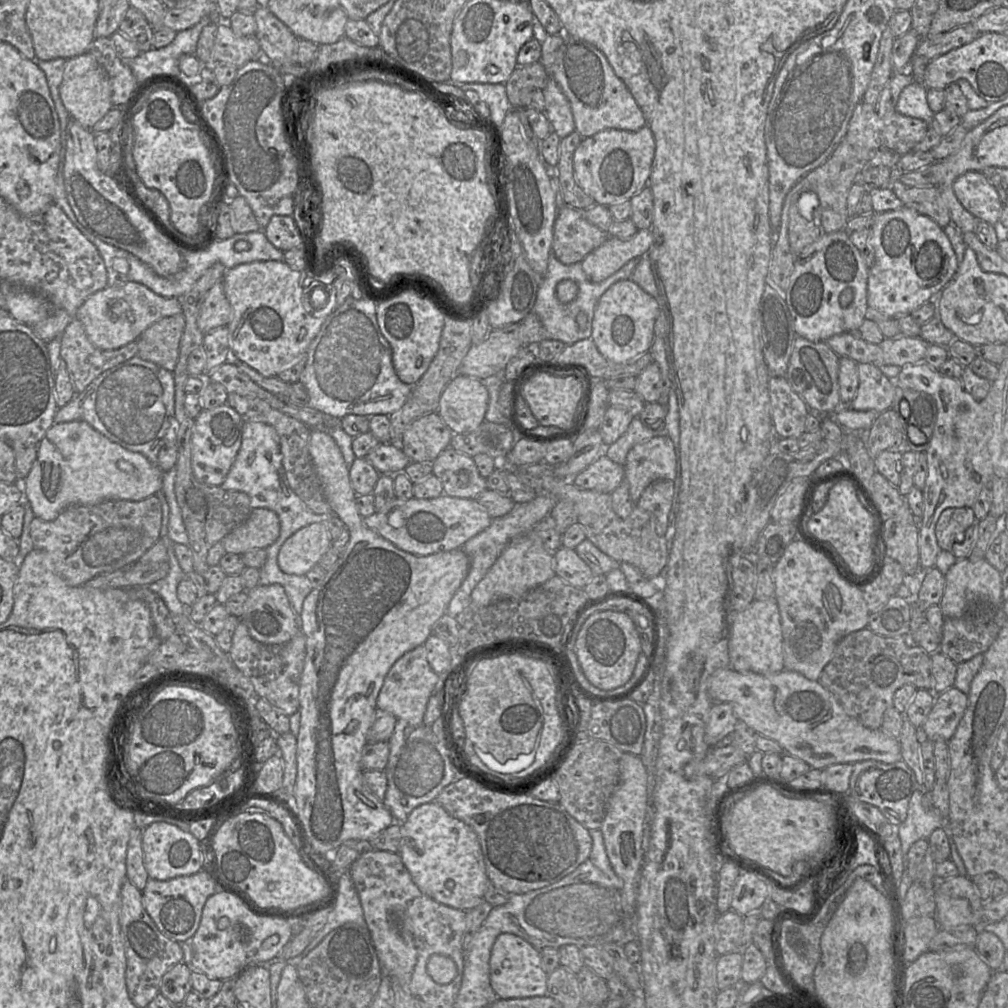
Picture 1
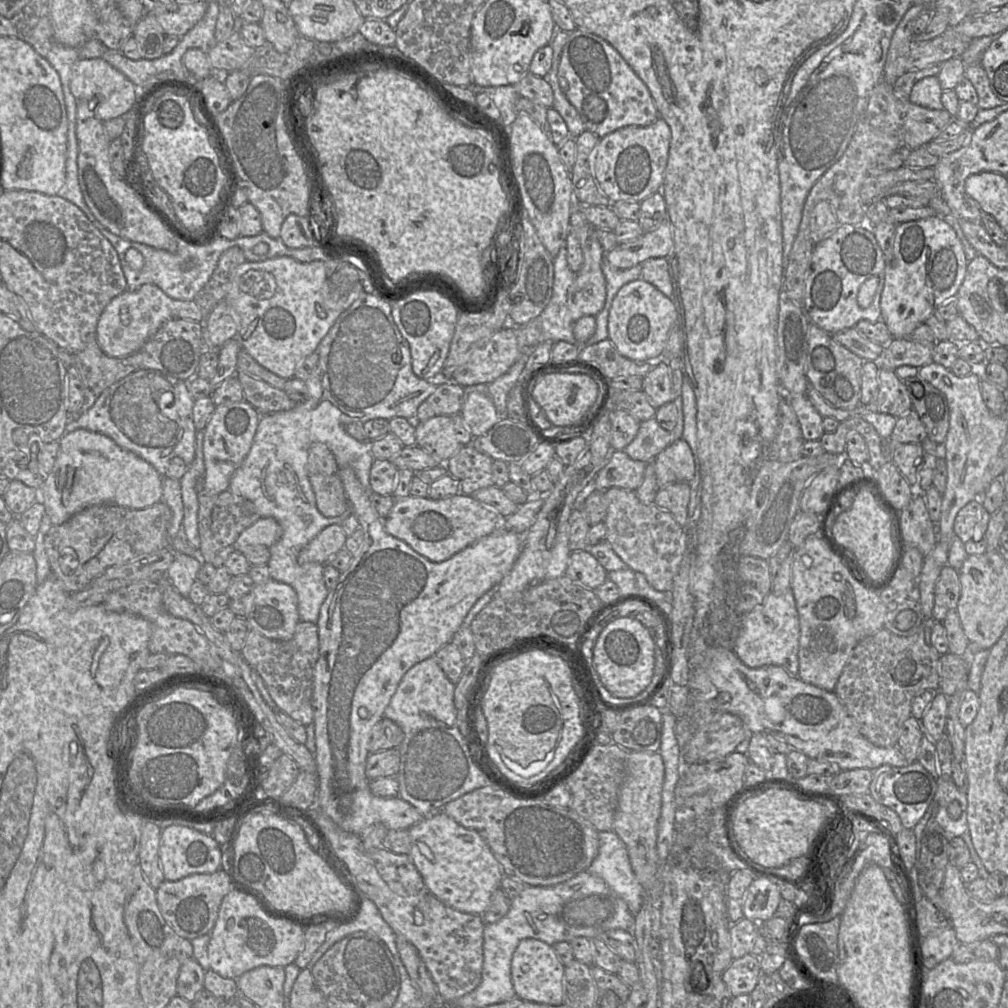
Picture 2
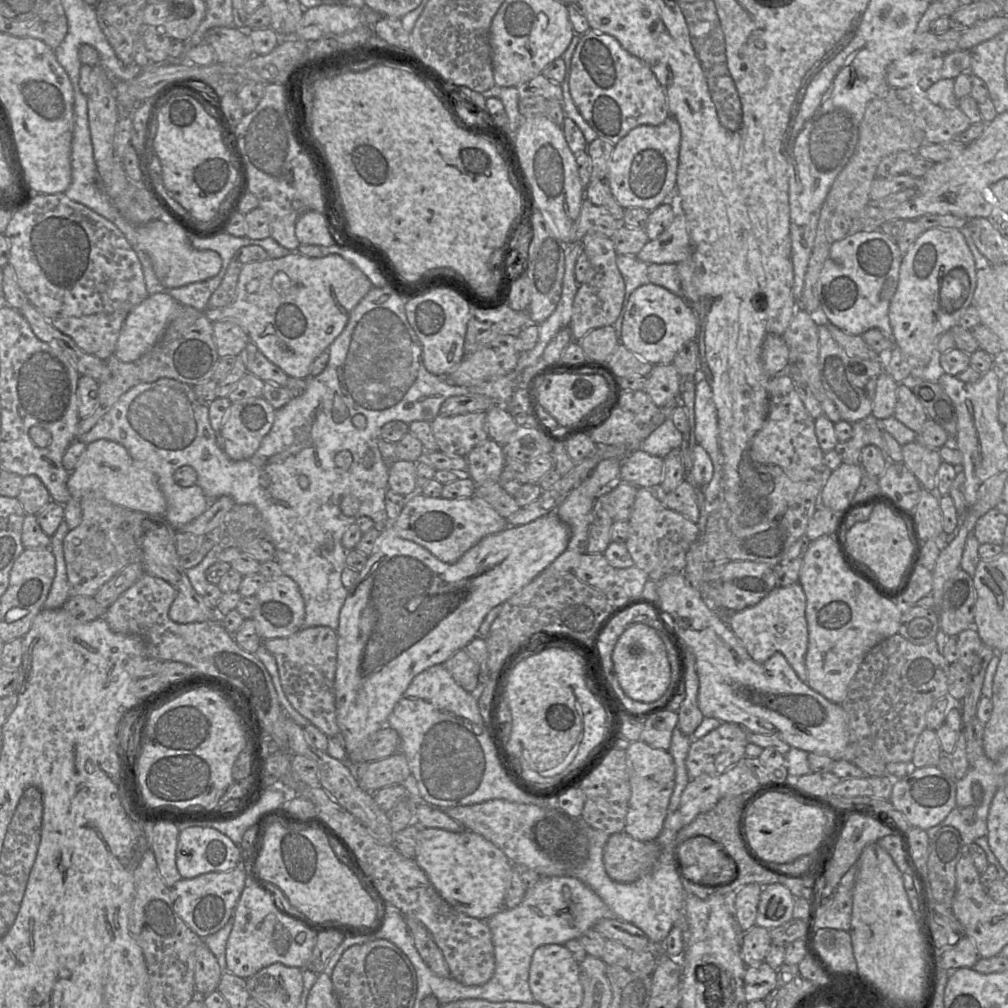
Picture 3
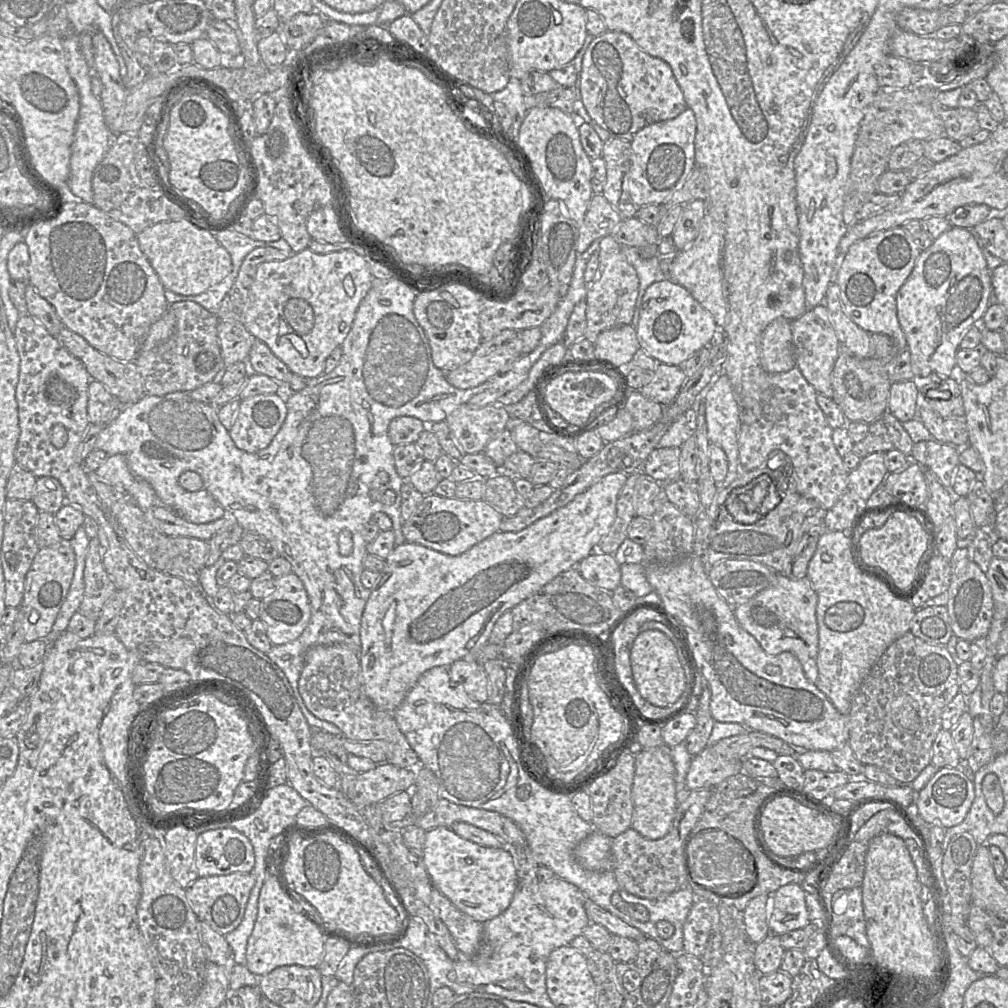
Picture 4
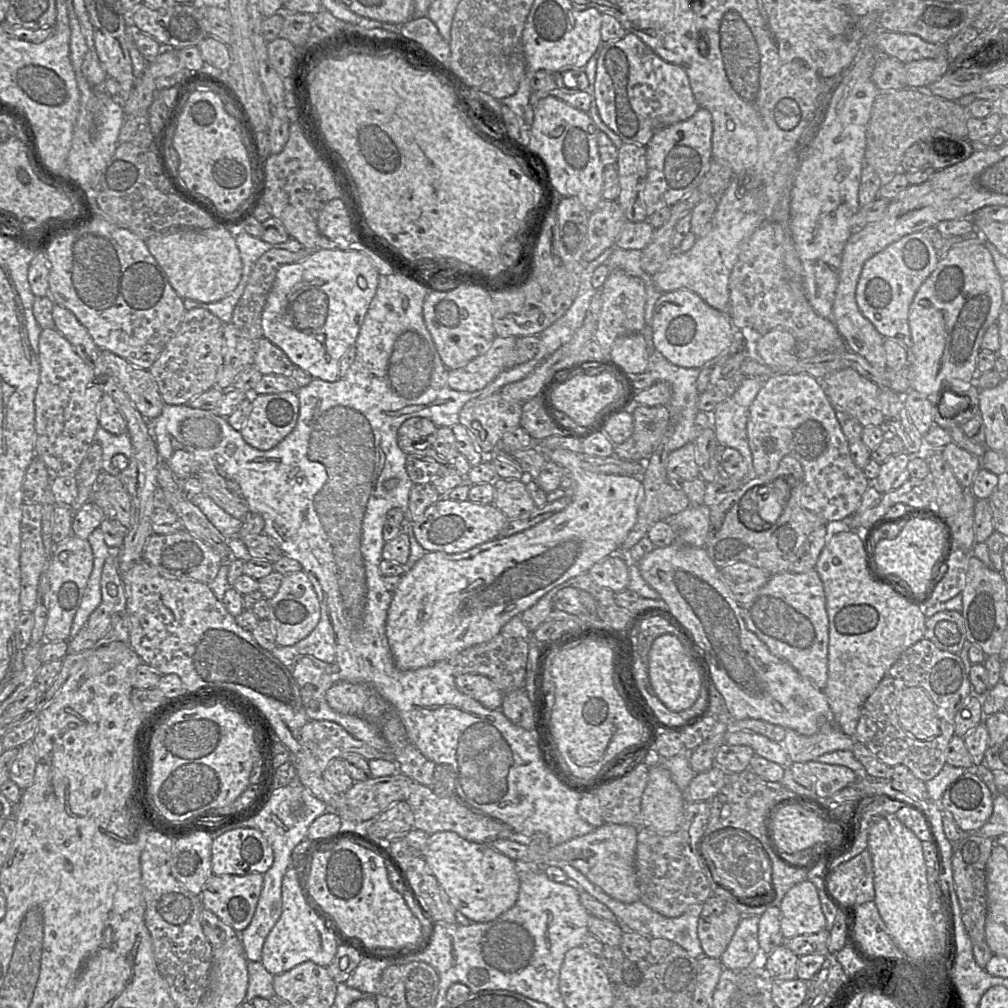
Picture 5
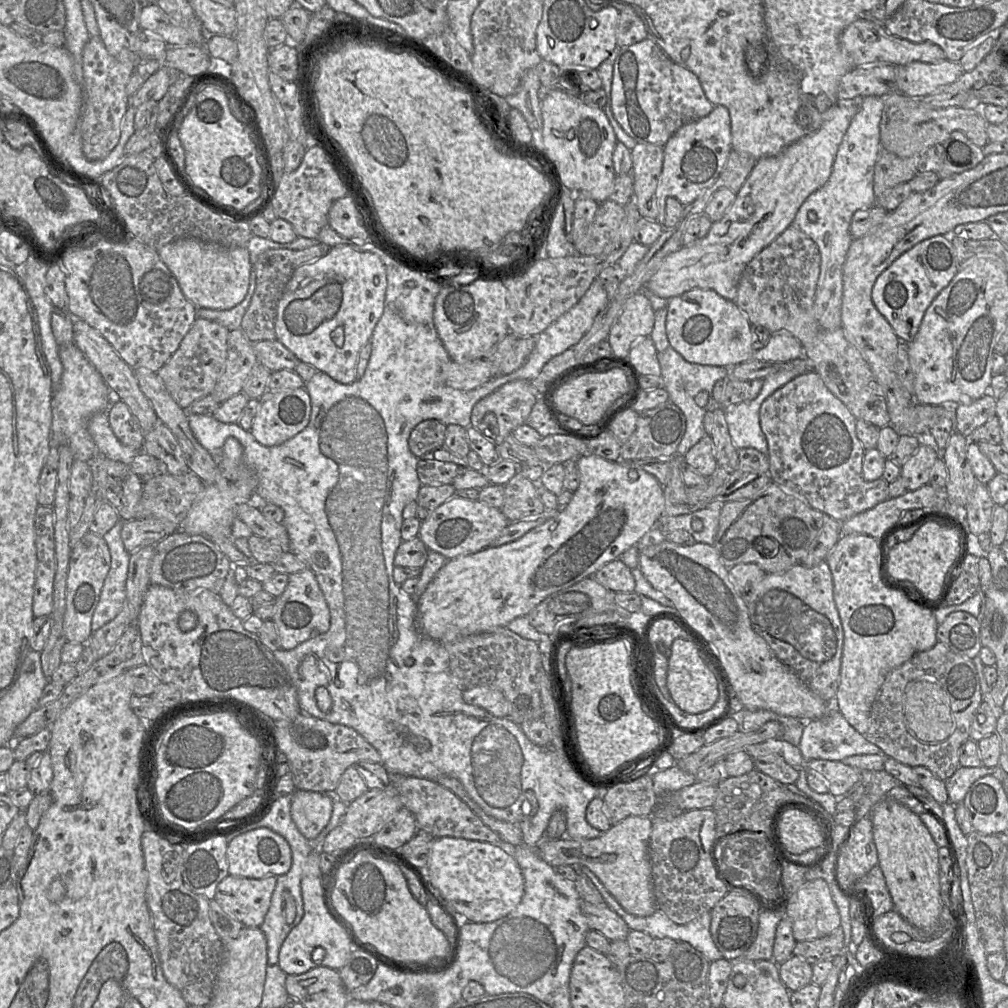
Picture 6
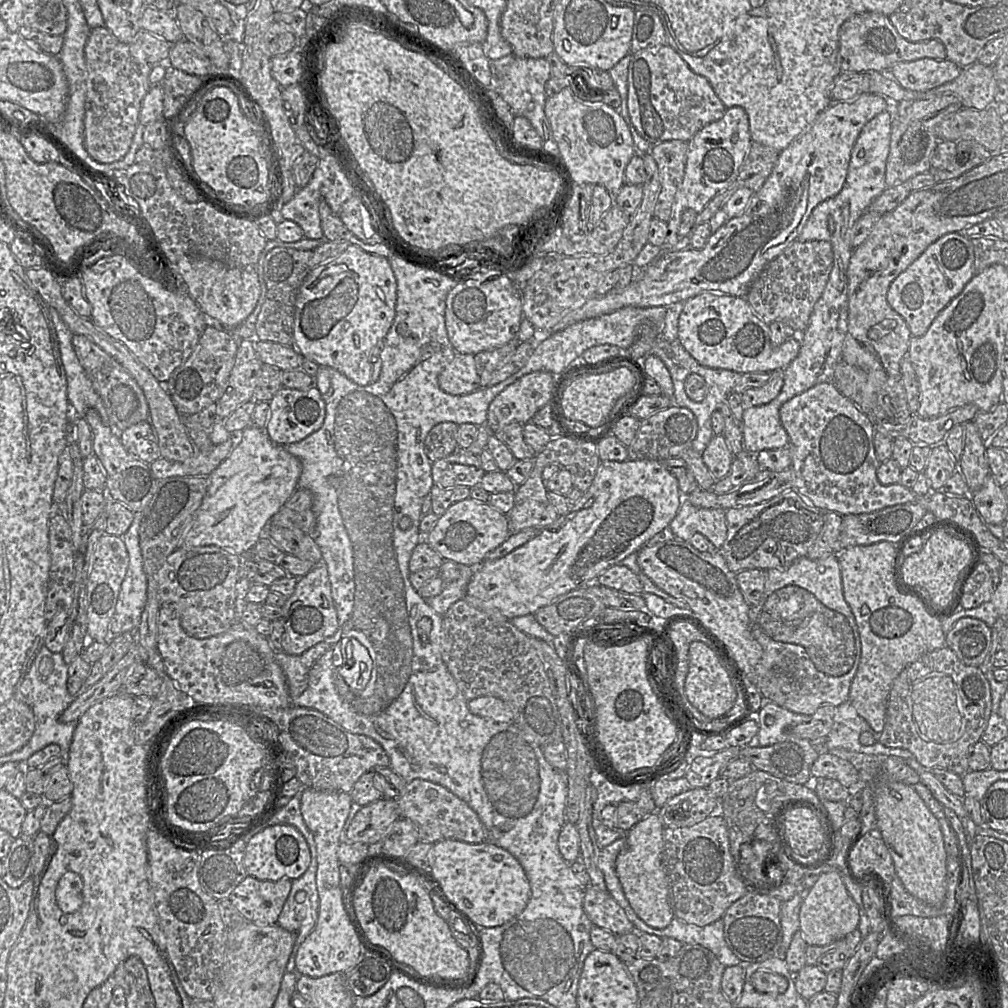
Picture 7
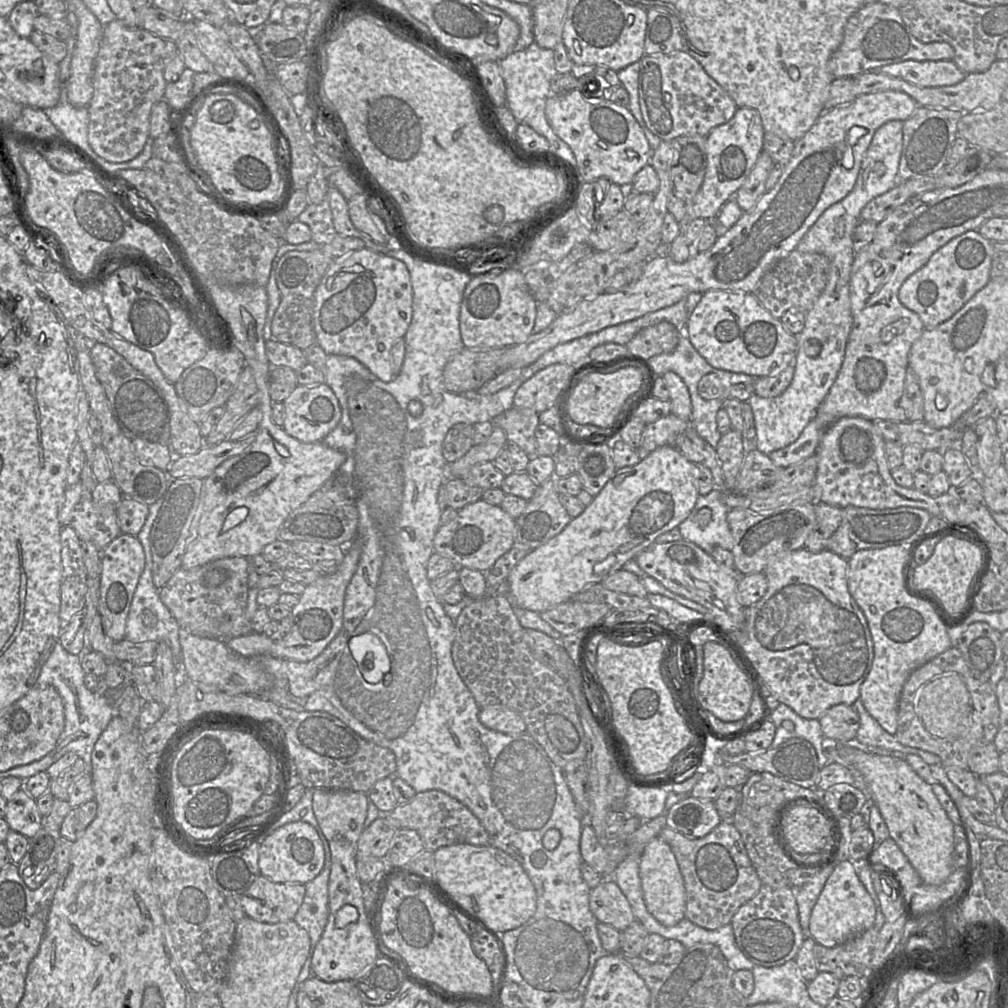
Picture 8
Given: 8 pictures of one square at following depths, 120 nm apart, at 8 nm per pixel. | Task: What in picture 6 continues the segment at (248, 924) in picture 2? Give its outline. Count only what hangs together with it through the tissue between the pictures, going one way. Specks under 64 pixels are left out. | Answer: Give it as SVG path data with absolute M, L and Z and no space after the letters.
M313 850L303 864L301 878L303 918L291 929L279 950L278 966L287 975L303 974L315 967L340 970L348 962L355 949L349 933L335 918L328 906L328 880L328 870L322 873L320 854L317 850Z

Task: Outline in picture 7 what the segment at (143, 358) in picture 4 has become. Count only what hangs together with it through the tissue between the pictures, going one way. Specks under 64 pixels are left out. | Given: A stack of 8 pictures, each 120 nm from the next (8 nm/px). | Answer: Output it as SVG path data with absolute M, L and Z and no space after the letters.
M207 326L189 358L171 374L165 385L182 415L200 412L212 403L217 403L225 392L235 364L238 340L226 330Z

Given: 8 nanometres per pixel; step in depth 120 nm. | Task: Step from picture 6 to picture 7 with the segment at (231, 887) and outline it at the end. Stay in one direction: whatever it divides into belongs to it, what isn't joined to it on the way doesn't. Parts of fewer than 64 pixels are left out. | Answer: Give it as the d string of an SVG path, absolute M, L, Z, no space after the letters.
M247 875L232 891L229 900L248 921L257 925L273 925L292 889L292 880L258 880Z

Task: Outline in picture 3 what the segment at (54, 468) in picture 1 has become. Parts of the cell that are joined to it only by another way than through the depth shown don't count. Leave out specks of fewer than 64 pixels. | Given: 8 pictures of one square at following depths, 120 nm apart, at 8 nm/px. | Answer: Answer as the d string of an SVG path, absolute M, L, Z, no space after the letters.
M99 439L86 445L67 481L71 499L64 504L64 522L71 529L82 521L81 500L88 493L101 495L109 502L135 512L164 516L166 499L154 473L138 465L120 443Z

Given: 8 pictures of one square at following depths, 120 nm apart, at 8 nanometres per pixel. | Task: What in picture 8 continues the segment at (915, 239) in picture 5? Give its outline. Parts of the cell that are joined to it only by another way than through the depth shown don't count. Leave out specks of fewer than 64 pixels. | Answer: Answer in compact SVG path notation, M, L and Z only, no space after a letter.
M970 230L938 249L929 261L901 285L898 298L920 317L925 329L949 320L991 280L993 242L977 230Z

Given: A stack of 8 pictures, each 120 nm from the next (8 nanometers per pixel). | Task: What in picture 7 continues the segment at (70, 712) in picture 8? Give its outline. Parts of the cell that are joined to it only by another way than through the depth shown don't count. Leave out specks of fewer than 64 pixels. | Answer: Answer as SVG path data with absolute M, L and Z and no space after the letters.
M43 647L33 660L14 696L14 699L23 701L33 710L35 731L24 747L7 754L7 762L24 764L31 755L49 744L58 744L63 749L64 759L66 759L77 724L77 722L60 721L61 714L74 701L74 697L67 690L68 677L68 665L62 654L51 652Z

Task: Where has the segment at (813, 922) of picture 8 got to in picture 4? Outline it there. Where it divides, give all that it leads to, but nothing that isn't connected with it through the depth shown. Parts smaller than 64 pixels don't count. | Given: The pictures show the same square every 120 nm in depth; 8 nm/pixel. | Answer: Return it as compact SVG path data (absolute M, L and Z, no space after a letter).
M799 884L781 886L773 895L768 918L770 932L781 935L810 923L805 892Z

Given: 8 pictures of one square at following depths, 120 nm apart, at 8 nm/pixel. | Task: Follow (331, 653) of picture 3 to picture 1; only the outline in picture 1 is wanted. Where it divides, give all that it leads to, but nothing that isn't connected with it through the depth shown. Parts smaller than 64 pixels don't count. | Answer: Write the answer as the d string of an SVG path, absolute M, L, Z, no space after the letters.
M240 621L234 631L228 654L239 671L252 683L258 697L287 716L299 710L300 679L306 657L306 638L301 631L287 643L263 644L256 641Z

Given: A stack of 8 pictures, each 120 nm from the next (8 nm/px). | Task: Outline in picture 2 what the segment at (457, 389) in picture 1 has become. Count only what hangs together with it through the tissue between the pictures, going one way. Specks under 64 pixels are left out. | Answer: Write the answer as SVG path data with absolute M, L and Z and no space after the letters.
M479 384L479 385L474 385L474 386L470 386L470 387L464 387L465 389L465 397L464 397L464 402L460 411L460 415L463 417L464 422L467 424L467 428L470 430L471 434L473 435L473 437L478 437L478 436L482 436L484 435L488 430L490 430L501 418L508 418L508 417L501 417L495 408L495 405L492 401L492 399L485 393L482 392L481 389L487 387L488 384Z

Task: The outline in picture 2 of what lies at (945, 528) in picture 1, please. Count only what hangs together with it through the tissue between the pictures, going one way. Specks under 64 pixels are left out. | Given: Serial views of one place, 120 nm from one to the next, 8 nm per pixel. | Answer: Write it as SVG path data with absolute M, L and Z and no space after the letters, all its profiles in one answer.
M977 498L957 513L953 531L955 536L961 539L964 543L971 541L982 540L991 515L985 510L980 503L980 498Z

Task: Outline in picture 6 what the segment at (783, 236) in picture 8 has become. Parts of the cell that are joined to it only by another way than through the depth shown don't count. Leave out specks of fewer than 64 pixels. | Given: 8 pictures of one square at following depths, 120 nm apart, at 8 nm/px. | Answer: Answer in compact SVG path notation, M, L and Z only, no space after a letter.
M840 100L828 111L828 116L818 129L789 145L776 156L758 159L723 217L712 223L704 238L681 247L665 257L646 284L646 290L669 300L692 289L700 288L715 291L721 297L735 302L738 282L746 265L793 224L802 203L828 181L839 145L858 109L859 100Z

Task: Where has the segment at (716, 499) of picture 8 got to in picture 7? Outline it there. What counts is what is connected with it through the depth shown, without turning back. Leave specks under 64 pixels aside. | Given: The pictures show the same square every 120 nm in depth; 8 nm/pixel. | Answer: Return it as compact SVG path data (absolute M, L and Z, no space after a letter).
M683 499L668 527L679 540L687 542L694 534L700 533L721 549L727 536L726 510L698 508Z

